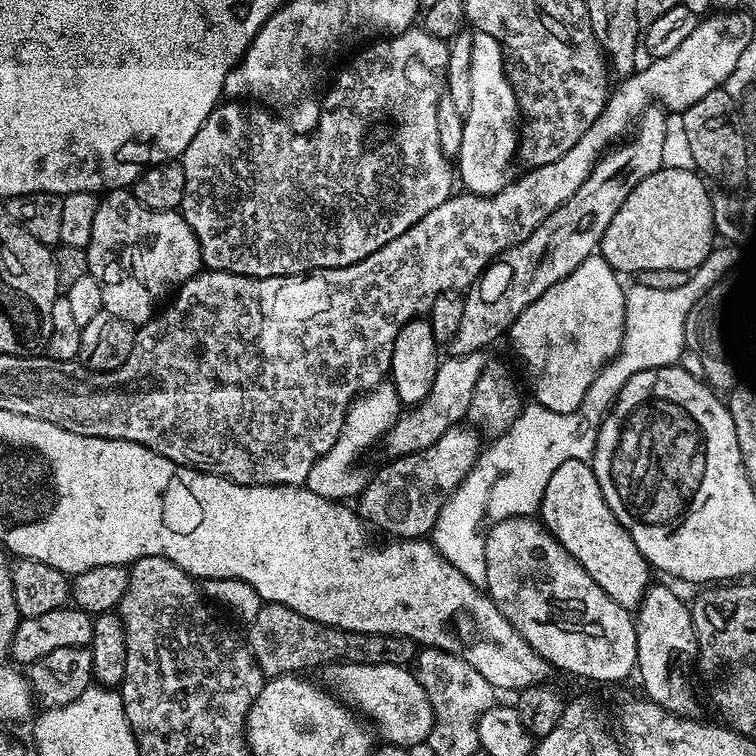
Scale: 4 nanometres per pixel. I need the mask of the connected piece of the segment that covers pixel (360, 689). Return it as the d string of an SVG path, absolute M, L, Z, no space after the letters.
M344 662L339 668L340 676L344 679L344 685L338 691L339 699L361 717L369 716L380 727L387 743L409 749L416 743L427 741L432 732L432 707L424 688L407 667L398 664Z

